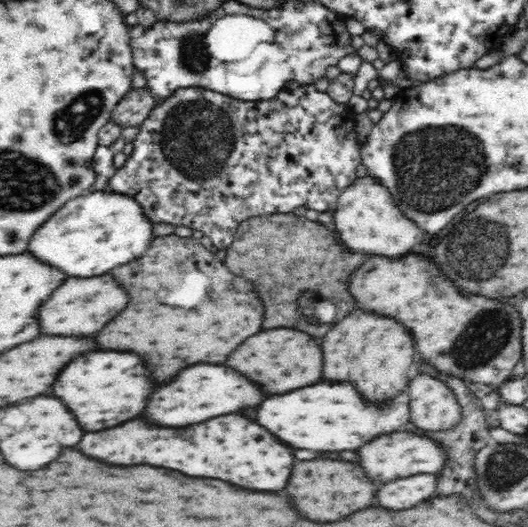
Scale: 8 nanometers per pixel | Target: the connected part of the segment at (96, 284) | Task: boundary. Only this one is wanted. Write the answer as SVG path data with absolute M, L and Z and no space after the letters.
M100 275L90 279L68 279L40 309L40 325L44 333L52 335L92 335L102 331L114 315L120 315L126 309L126 303L130 303L130 295L126 295L126 289L112 277L112 275Z

